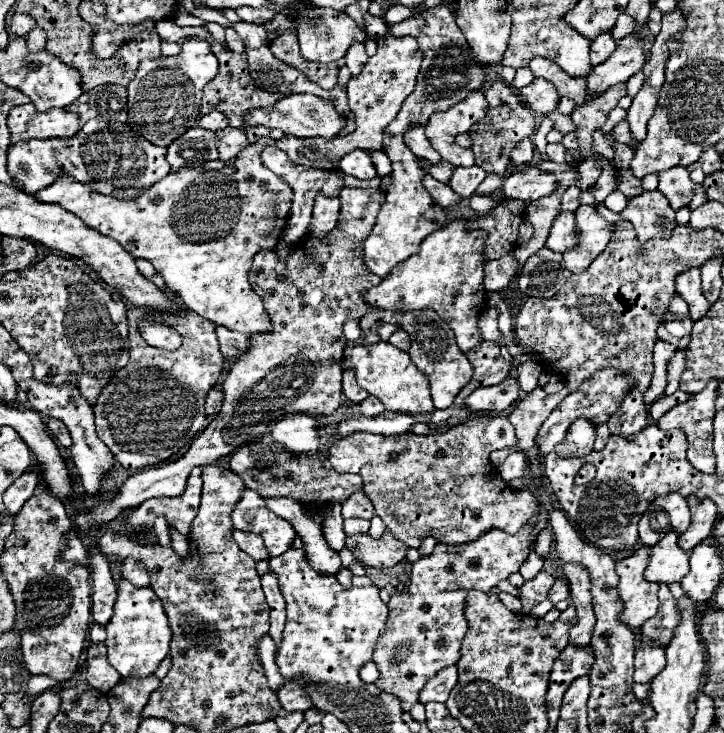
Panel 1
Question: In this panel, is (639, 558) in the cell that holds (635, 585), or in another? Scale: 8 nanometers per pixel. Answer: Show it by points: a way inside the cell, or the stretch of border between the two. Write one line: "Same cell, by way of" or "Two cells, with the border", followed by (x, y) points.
Same cell, by way of (637, 572)

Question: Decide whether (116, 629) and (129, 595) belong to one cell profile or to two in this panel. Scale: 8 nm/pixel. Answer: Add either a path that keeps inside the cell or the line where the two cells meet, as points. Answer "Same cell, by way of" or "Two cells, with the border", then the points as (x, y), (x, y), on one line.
Same cell, by way of (122, 612)

